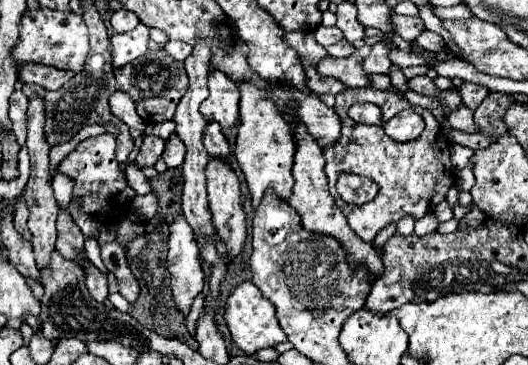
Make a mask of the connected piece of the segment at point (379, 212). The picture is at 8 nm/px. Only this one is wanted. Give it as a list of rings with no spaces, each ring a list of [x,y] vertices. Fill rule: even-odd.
[[[364,87],[364,89],[346,89],[346,91],[338,93],[334,111],[342,119],[342,139],[336,145],[324,149],[326,175],[330,181],[330,193],[336,201],[336,205],[342,209],[344,217],[348,219],[348,225],[354,229],[354,233],[362,241],[372,243],[382,227],[386,227],[394,221],[400,221],[406,215],[420,219],[426,213],[434,211],[434,207],[446,199],[448,187],[456,181],[456,175],[454,175],[454,169],[450,163],[450,143],[444,137],[440,123],[436,121],[436,117],[428,109],[412,105],[410,101],[406,101],[406,97],[400,97],[394,89],[380,91],[380,89]],[[358,101],[370,101],[370,103],[378,105],[382,109],[382,123],[386,123],[398,111],[414,109],[420,117],[424,117],[426,129],[414,141],[408,141],[408,143],[392,141],[384,133],[382,125],[362,125],[362,123],[356,123],[354,119],[348,117],[348,109]],[[342,173],[366,175],[366,177],[374,179],[380,185],[378,197],[366,205],[344,203],[336,191],[336,181]]]

